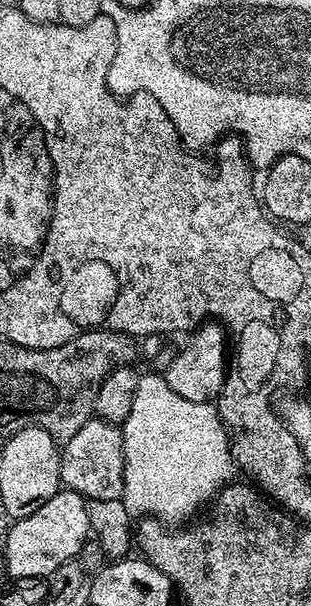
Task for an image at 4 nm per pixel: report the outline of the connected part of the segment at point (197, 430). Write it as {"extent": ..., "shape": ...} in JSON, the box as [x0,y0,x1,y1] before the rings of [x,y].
{"extent":[122,373,233,526],"shape":[[[153,373],[141,375],[138,390],[134,390],[130,414],[122,425],[122,499],[133,517],[151,518],[168,526],[180,526],[191,521],[197,515],[195,512],[200,507],[203,509],[233,479],[230,432],[212,404],[181,398],[170,390],[161,373]]]}

